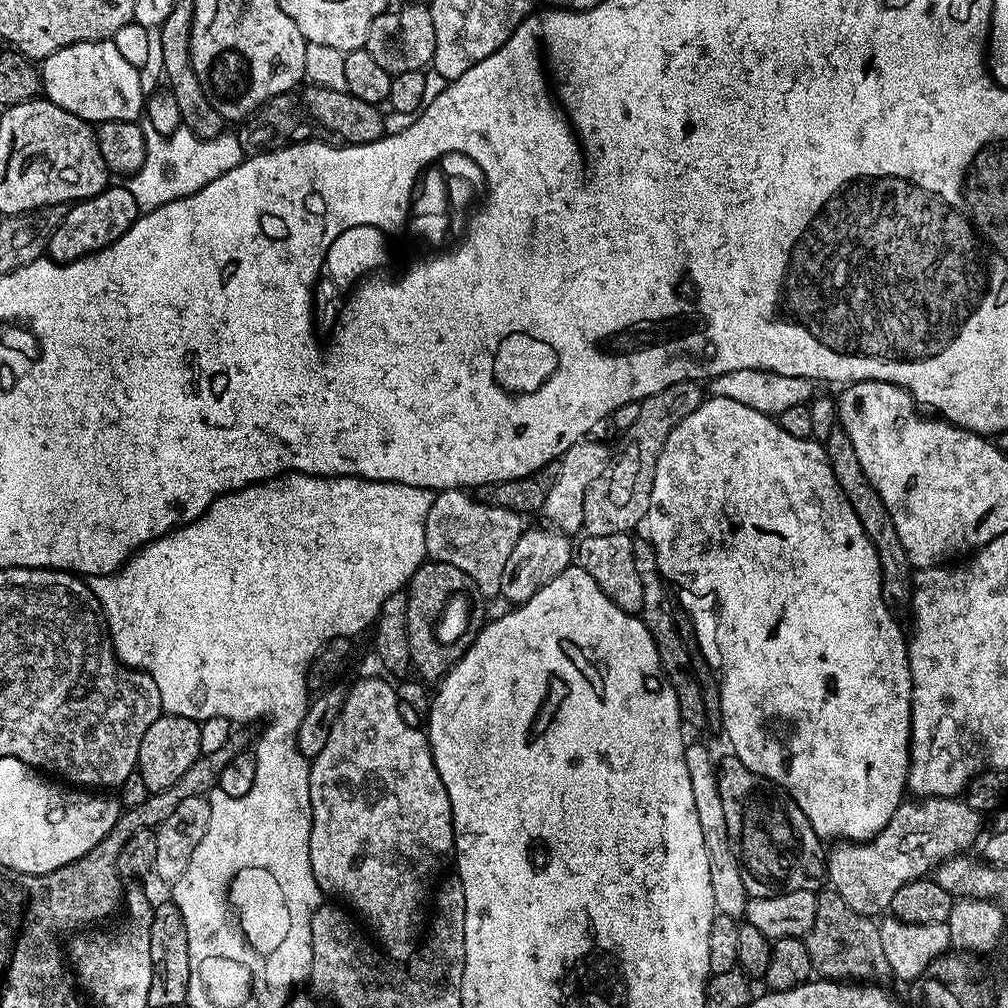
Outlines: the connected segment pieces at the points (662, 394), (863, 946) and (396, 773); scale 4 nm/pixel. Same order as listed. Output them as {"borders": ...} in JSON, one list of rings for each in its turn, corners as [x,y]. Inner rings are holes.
{"borders":[[[[697,381],[674,382],[674,386],[666,386],[666,390],[658,390],[658,394],[648,396],[640,401],[641,409],[634,426],[626,432],[628,445],[620,457],[615,457],[610,470],[594,478],[590,490],[584,499],[583,531],[589,536],[598,534],[631,533],[645,523],[650,506],[650,490],[652,489],[652,470],[656,467],[662,446],[666,438],[698,406],[704,403],[706,392]]],[[[831,886],[825,887],[825,892],[822,890],[816,892],[816,913],[814,914],[814,926],[808,931],[806,943],[810,950],[810,962],[812,963],[812,971],[817,977],[827,978],[829,980],[839,980],[841,982],[880,982],[883,976],[889,975],[888,963],[886,962],[886,953],[882,950],[882,934],[880,933],[879,923],[871,916],[863,916],[854,910],[850,910],[850,906],[846,906],[846,902],[842,902],[842,894],[838,894]]],[[[372,676],[369,680],[360,680],[356,685],[347,689],[345,704],[338,714],[337,721],[330,730],[330,736],[322,752],[311,761],[308,777],[310,778],[310,802],[312,803],[312,829],[310,830],[310,866],[314,870],[314,878],[318,882],[321,893],[325,897],[335,898],[343,902],[361,921],[372,927],[370,936],[378,945],[381,952],[392,962],[407,962],[417,955],[422,943],[422,933],[430,920],[430,901],[441,879],[440,867],[444,859],[449,859],[453,851],[452,843],[452,807],[446,794],[446,786],[442,786],[442,778],[438,774],[438,766],[434,766],[432,751],[428,745],[428,737],[419,727],[407,724],[400,713],[401,702],[396,696],[396,689],[388,685],[387,679],[379,680]]]]}

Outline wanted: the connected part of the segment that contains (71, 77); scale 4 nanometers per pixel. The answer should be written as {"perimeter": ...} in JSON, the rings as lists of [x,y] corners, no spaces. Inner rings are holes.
{"perimeter":[[[109,38],[78,42],[50,54],[42,62],[40,78],[43,95],[70,114],[89,122],[141,119],[146,87],[140,81],[141,69],[130,66]]]}

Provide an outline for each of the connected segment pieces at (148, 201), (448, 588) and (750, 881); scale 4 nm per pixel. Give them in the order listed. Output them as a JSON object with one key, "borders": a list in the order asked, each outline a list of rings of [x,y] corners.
{"borders":[[[[145,123],[143,129],[146,162],[142,162],[142,166],[126,180],[126,186],[130,194],[134,194],[134,202],[138,202],[141,213],[152,212],[202,190],[202,186],[210,186],[214,178],[222,178],[222,174],[234,170],[246,159],[246,149],[239,135],[221,134],[203,140],[183,126],[171,129],[167,133],[169,136],[163,136],[160,133],[163,131],[154,124]]],[[[432,560],[421,564],[420,569],[412,575],[411,580],[406,585],[406,595],[408,597],[408,645],[410,646],[411,667],[415,675],[421,681],[439,682],[454,663],[453,649],[445,646],[436,639],[434,625],[440,612],[446,606],[452,596],[461,595],[466,588],[466,577],[462,570],[450,566],[446,562]]],[[[728,754],[724,761],[719,761],[716,769],[718,792],[722,798],[722,807],[726,816],[726,830],[740,861],[742,882],[746,882],[749,897],[777,896],[794,890],[813,890],[826,872],[826,852],[820,849],[822,838],[810,826],[806,814],[784,789],[771,780],[750,771],[735,754]]]]}

